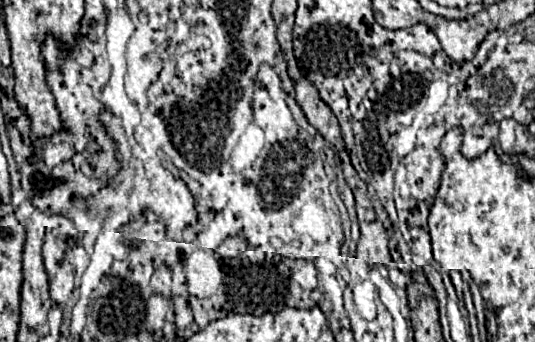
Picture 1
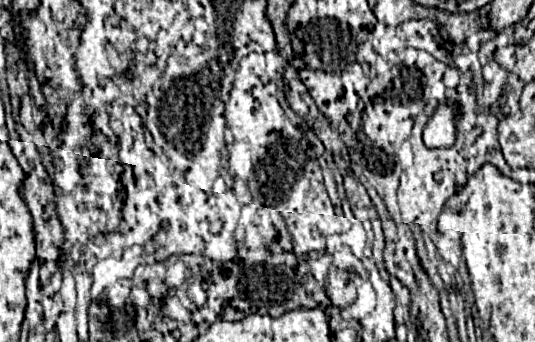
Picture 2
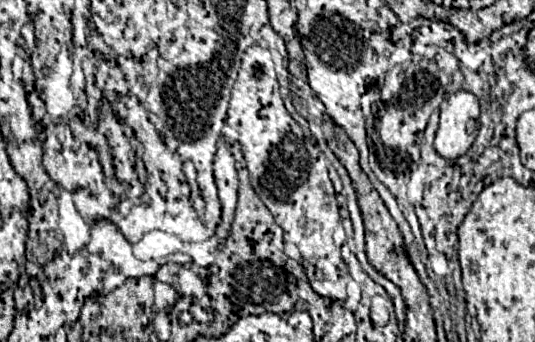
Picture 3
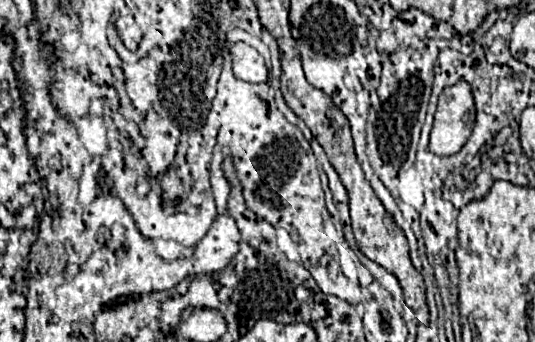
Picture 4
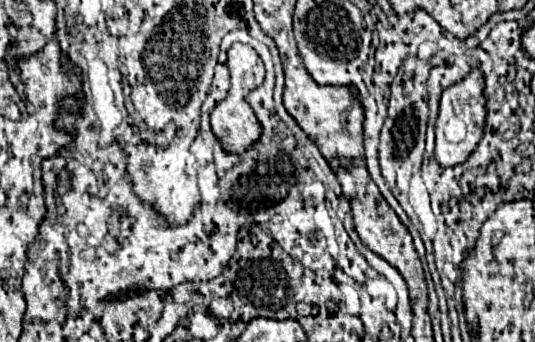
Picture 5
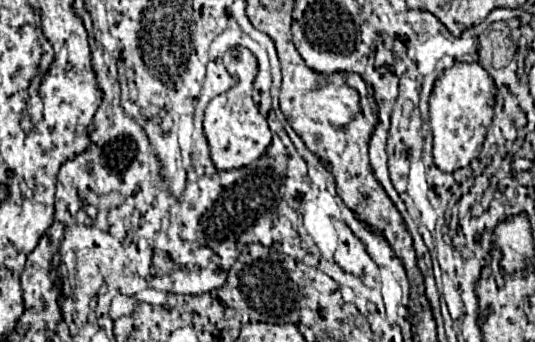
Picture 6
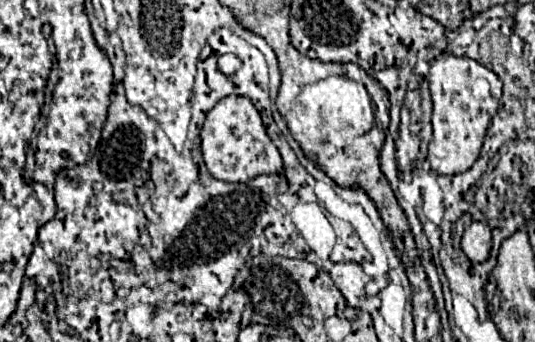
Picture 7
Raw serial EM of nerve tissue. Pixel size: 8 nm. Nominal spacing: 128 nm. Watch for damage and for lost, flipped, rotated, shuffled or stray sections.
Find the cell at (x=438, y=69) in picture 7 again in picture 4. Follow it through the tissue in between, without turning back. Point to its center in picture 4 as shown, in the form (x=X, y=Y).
(x=456, y=104)

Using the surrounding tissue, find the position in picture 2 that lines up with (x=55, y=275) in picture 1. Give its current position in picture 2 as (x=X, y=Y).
(x=55, y=276)

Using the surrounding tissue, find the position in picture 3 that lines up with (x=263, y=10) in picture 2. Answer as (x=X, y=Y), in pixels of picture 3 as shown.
(x=276, y=12)

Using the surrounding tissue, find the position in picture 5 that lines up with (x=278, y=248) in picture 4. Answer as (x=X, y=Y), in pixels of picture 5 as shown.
(x=272, y=241)

